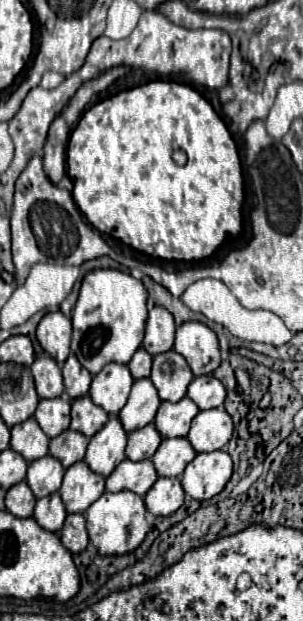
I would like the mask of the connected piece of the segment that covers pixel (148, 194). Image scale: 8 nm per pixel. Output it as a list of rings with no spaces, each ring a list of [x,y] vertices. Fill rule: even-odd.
[[[156,80],[156,82],[136,86],[132,90],[120,92],[116,96],[110,96],[110,98],[94,104],[90,110],[86,110],[86,114],[82,114],[78,126],[74,128],[74,134],[70,134],[66,156],[68,156],[68,176],[74,180],[72,196],[74,196],[74,202],[78,204],[78,208],[82,210],[82,214],[88,218],[88,222],[96,230],[100,230],[102,234],[108,234],[116,240],[122,240],[124,244],[132,246],[138,252],[144,252],[148,256],[162,258],[162,260],[204,260],[214,254],[214,250],[228,238],[228,234],[238,236],[242,230],[242,212],[240,210],[242,210],[242,200],[244,200],[244,180],[242,180],[242,166],[240,166],[236,144],[234,144],[226,124],[222,122],[222,118],[210,106],[210,102],[186,84]],[[176,150],[186,152],[188,160],[184,166],[178,166],[172,160],[172,154]]]

